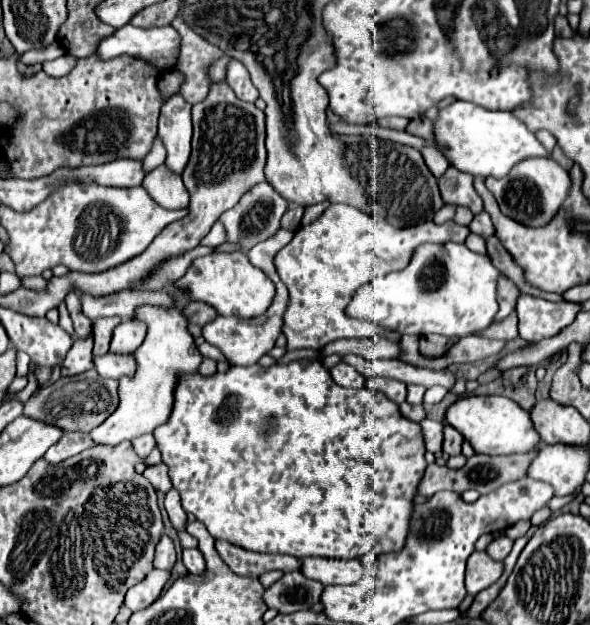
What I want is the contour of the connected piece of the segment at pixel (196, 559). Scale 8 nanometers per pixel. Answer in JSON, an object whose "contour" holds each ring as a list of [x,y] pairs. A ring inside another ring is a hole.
{"contour":[[[183,549],[183,563],[193,575],[205,573],[205,557],[199,549]]]}

